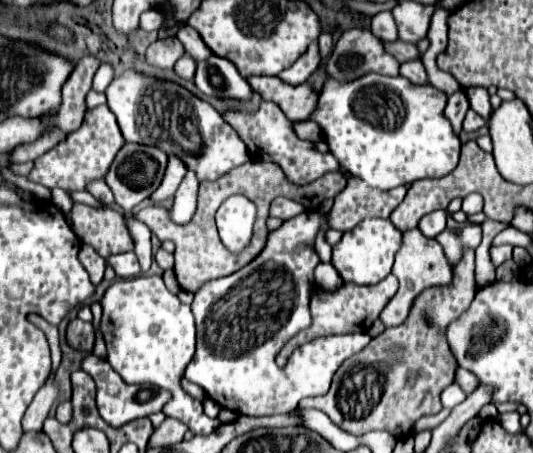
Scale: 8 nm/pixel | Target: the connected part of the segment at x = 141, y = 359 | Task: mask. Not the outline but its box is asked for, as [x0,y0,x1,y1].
[100,276,220,434]

